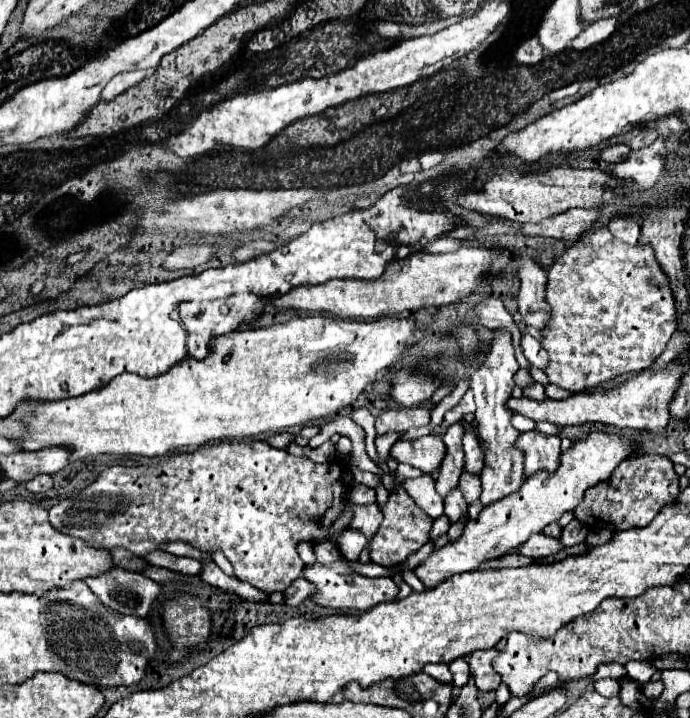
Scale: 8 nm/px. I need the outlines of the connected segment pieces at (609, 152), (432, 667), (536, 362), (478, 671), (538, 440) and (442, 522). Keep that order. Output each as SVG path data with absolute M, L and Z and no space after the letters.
M612 144L612 146L604 148L600 156L602 156L602 160L614 164L614 162L622 162L628 154L630 154L630 148L628 146L624 146L624 144Z
M426 664L424 672L428 676L432 676L434 680L438 680L440 684L452 684L452 674L450 674L448 666L444 666L444 664Z
M524 334L522 340L520 340L520 348L522 348L522 354L526 356L526 360L528 360L532 366L544 370L544 366L546 366L546 362L548 362L548 354L544 352L544 348L540 348L540 342L538 342L536 338Z
M504 642L494 646L492 650L476 650L470 654L470 674L480 692L494 692L500 686L500 678L492 670L492 660L500 652Z
M542 432L520 434L516 446L526 454L524 474L532 476L538 470L554 472L560 460L560 436L546 436Z
M440 516L440 518L436 518L436 520L434 520L434 524L432 524L430 538L432 538L432 540L440 538L442 534L446 534L446 532L448 532L448 528L450 528L450 520L448 520L446 516Z

